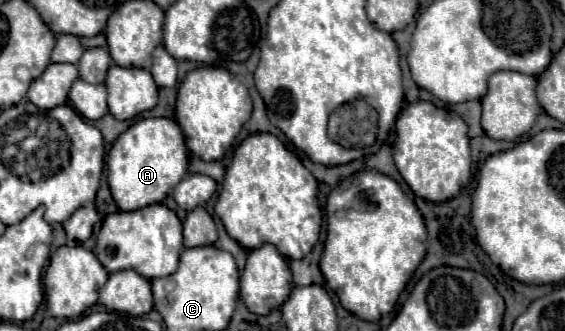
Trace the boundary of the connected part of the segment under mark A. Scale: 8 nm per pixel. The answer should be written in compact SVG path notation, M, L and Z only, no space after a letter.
M140 119L114 141L106 165L108 185L120 211L136 211L144 205L160 203L186 175L188 149L184 145L184 135L172 119Z

